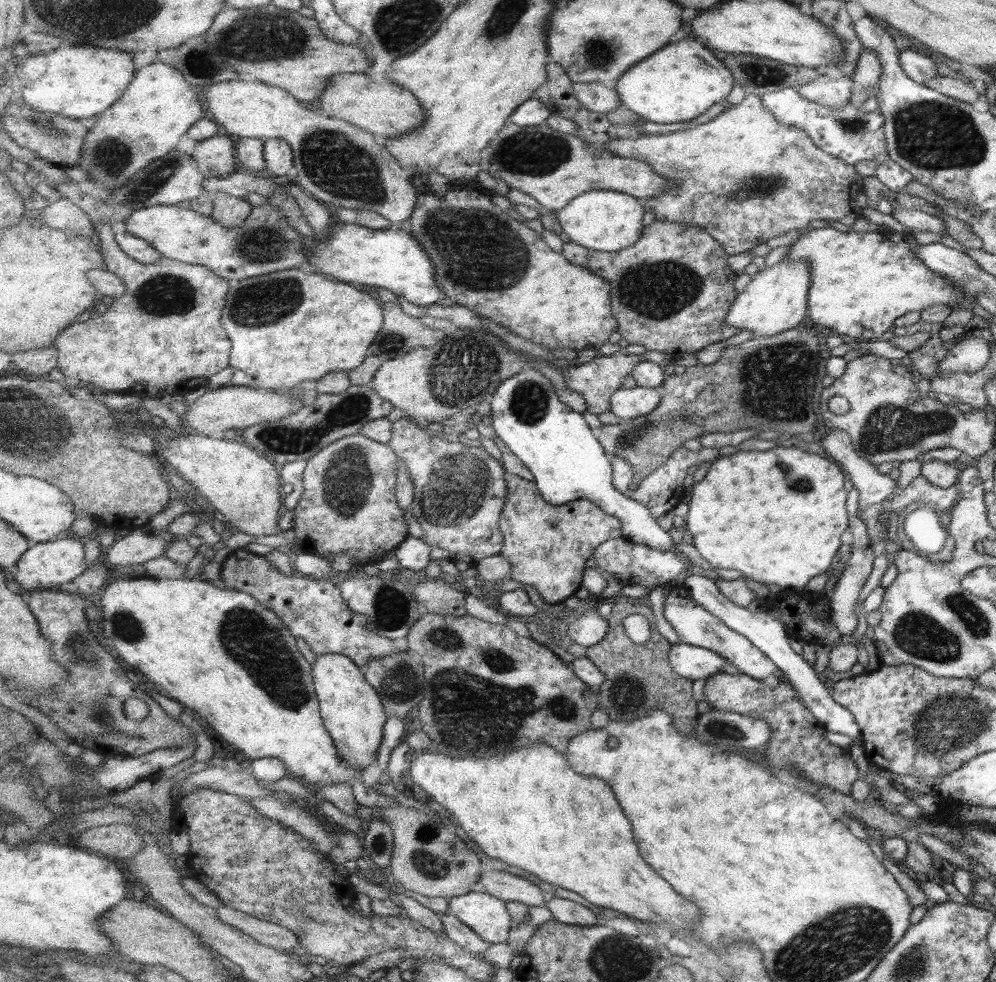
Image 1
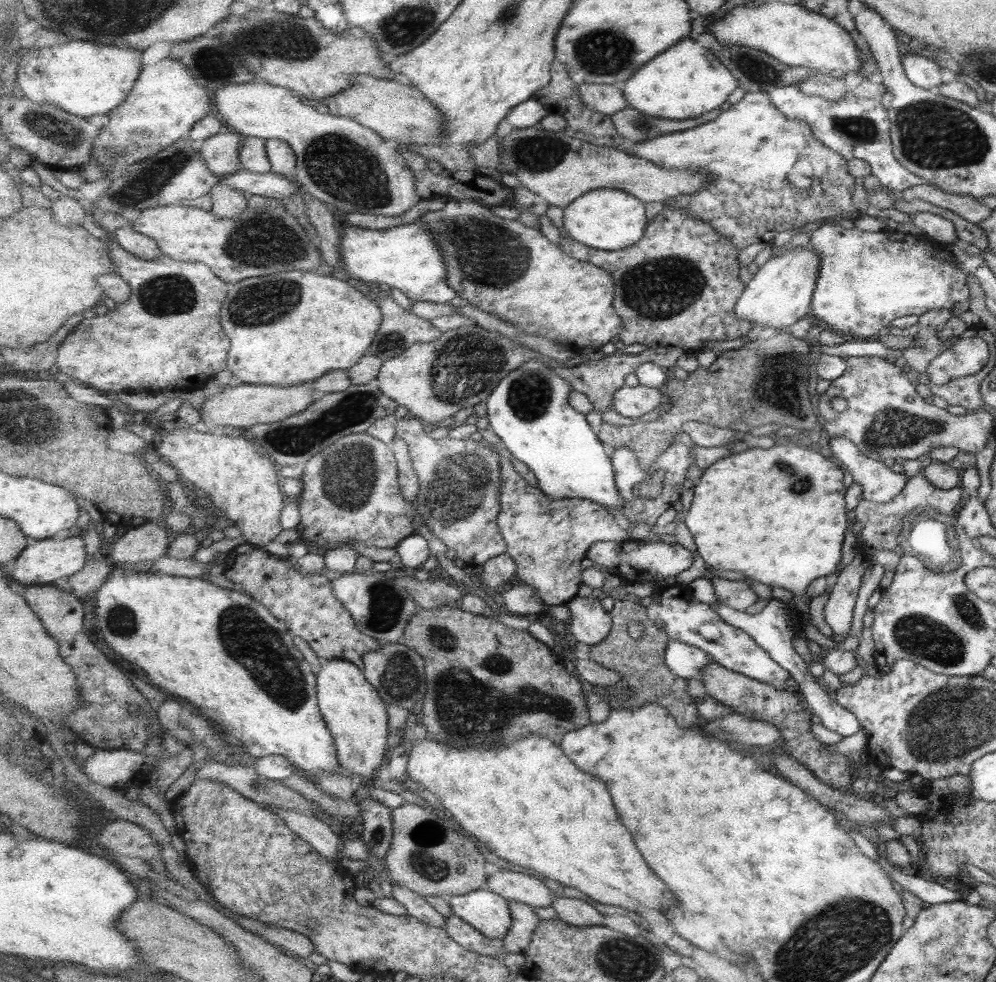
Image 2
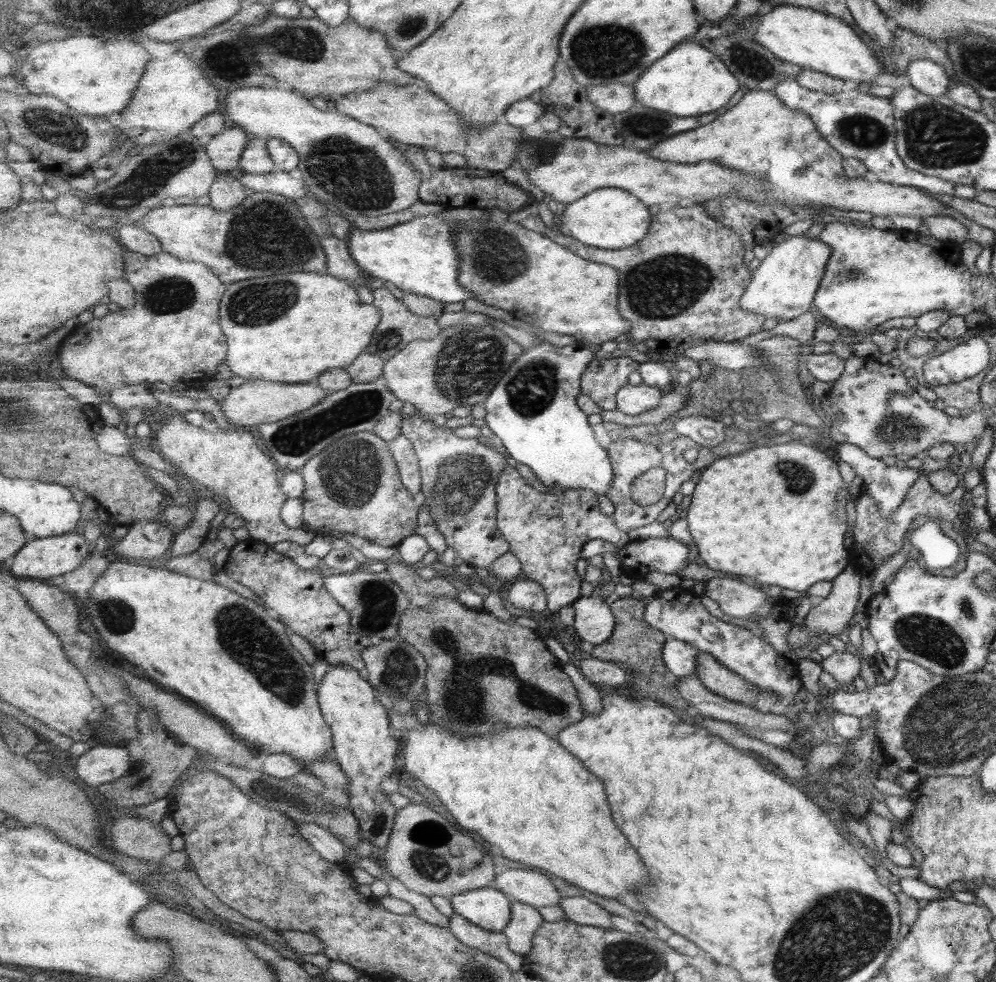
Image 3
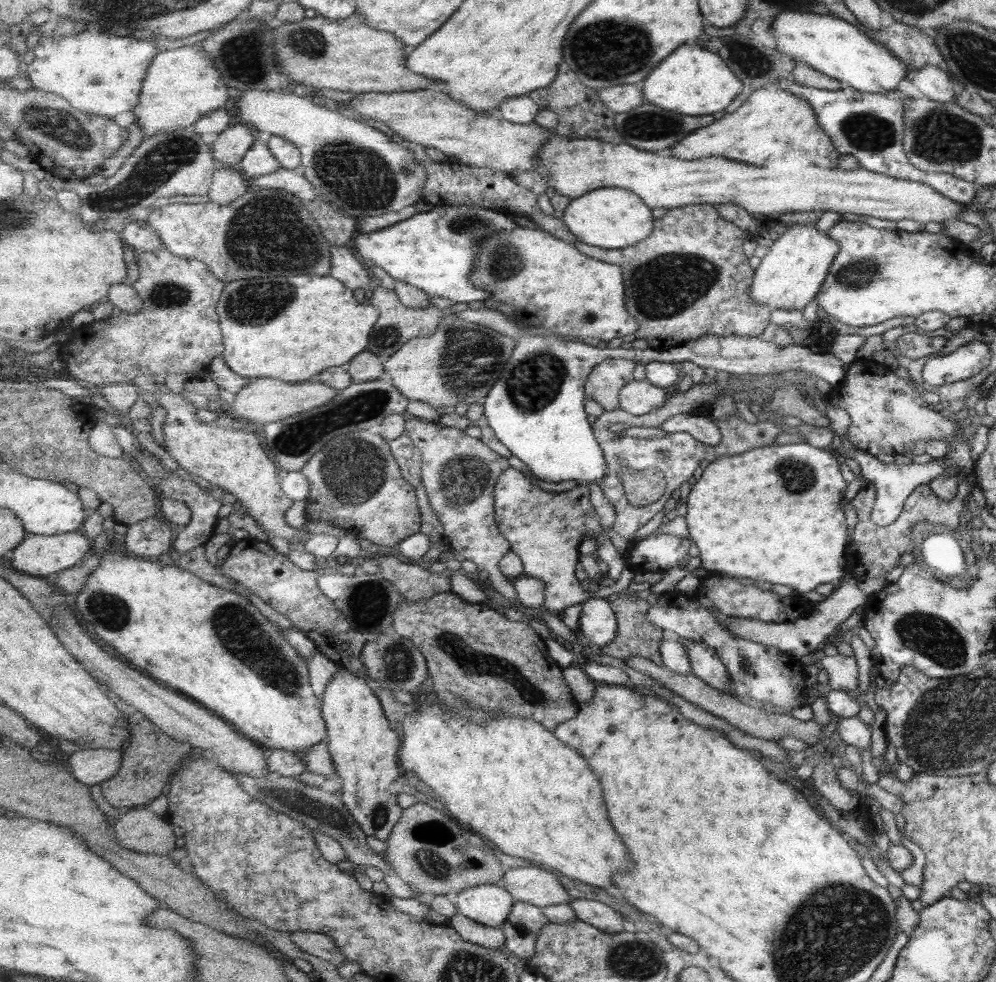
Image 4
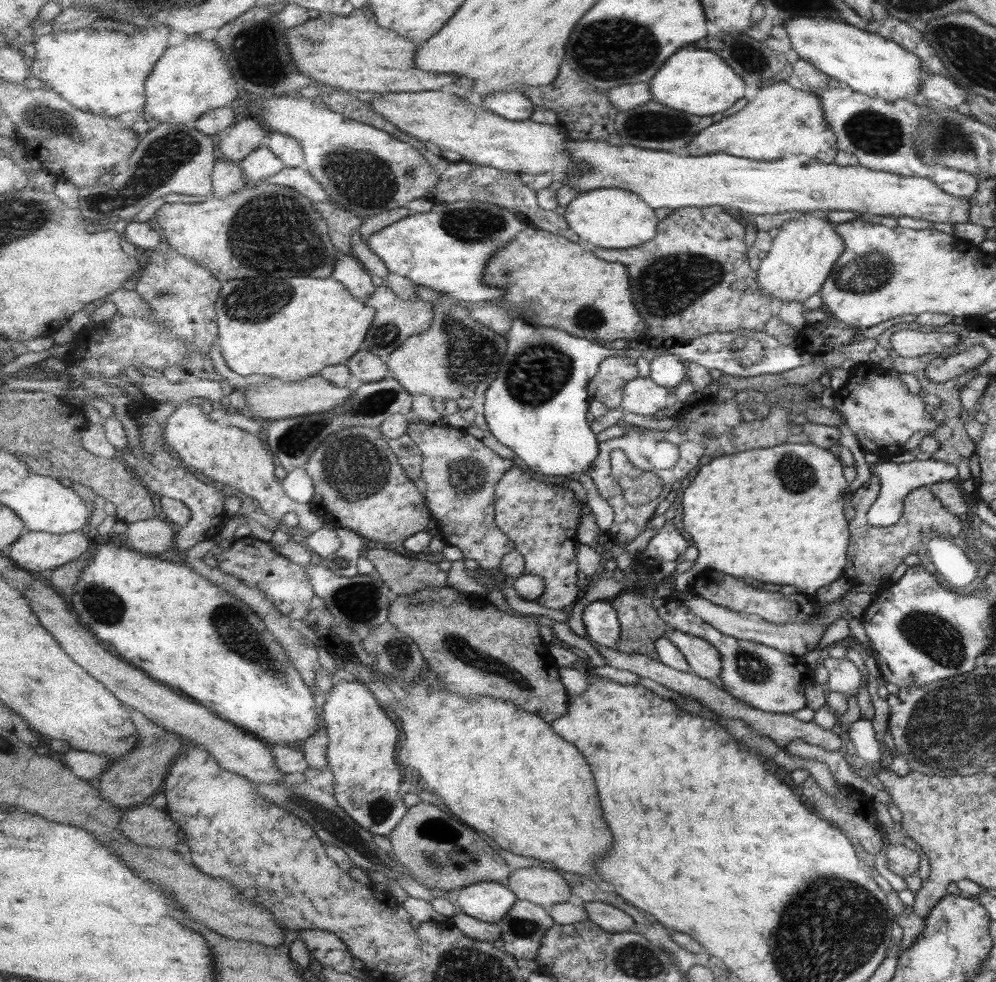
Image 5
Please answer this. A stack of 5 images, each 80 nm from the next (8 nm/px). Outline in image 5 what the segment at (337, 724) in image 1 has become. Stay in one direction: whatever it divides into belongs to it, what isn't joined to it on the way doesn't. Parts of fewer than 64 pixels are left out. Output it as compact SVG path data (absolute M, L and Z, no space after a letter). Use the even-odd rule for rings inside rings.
M359 680L334 681L324 710L330 740L325 757L335 778L335 798L363 828L373 835L390 837L409 810L399 794L403 778L395 760L399 738L395 720L387 716L371 689Z

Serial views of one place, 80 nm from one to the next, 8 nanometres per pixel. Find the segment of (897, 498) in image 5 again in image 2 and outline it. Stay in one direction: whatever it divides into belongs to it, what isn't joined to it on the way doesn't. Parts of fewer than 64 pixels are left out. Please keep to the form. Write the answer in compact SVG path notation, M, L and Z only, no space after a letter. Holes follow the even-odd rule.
M831 437L828 445L833 460L861 487L862 500L886 504L905 486L907 478L903 473L893 473L882 461L867 458L849 439Z

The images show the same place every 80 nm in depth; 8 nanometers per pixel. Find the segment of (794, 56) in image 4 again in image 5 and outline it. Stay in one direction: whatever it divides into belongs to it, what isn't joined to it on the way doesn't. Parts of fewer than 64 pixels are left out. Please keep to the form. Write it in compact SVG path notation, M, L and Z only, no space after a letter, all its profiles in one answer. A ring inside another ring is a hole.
M791 18L782 26L789 39L789 46L798 58L812 64L823 74L839 80L847 86L866 94L894 101L909 99L917 90L924 76L919 75L919 59L898 44L876 34L859 30L836 20L813 20L813 18Z

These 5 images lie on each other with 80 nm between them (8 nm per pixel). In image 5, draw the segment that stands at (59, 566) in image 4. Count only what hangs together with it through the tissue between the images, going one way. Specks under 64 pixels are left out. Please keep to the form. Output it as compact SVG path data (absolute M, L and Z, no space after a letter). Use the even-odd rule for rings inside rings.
M37 530L26 531L11 546L9 556L26 571L55 570L83 556L91 544L80 531L53 534Z

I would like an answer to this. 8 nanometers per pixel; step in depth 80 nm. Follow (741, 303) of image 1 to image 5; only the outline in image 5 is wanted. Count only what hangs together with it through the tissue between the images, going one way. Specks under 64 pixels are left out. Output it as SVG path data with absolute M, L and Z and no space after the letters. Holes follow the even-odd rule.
M817 211L794 212L791 220L773 232L772 239L767 256L757 268L757 279L761 293L775 297L779 302L794 300L802 303L817 293L845 248L841 237L835 233L835 225L828 222L825 212Z

